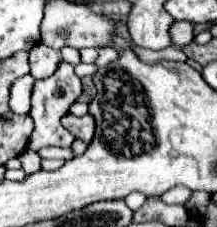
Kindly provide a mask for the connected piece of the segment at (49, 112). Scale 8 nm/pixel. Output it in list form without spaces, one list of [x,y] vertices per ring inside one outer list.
[[[63,59],[59,61],[59,67],[57,71],[47,77],[47,79],[39,79],[35,81],[33,85],[33,91],[31,91],[31,119],[35,123],[35,129],[27,141],[27,147],[33,149],[33,151],[39,151],[43,147],[69,147],[75,137],[61,127],[61,117],[69,113],[69,103],[73,103],[73,99],[77,99],[83,91],[83,85],[81,85],[81,79],[75,75],[73,71],[73,65],[71,63],[65,63]]]

